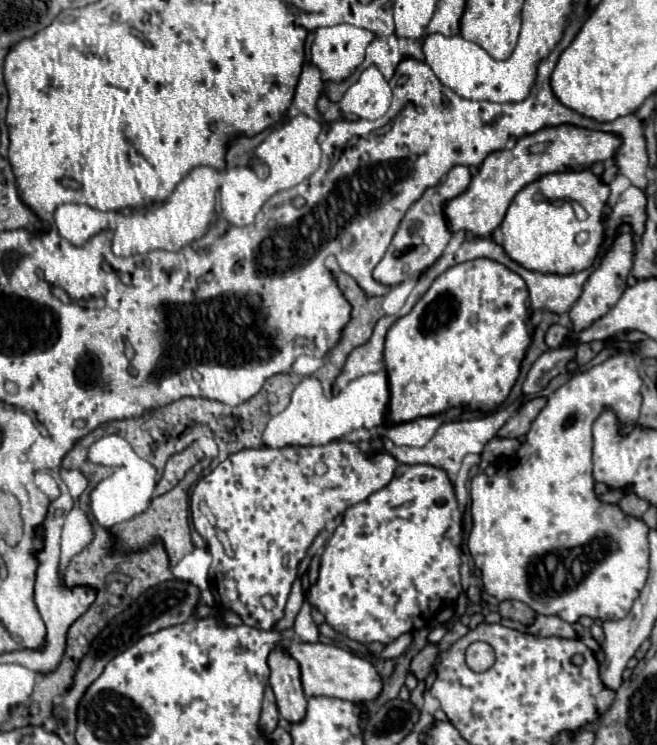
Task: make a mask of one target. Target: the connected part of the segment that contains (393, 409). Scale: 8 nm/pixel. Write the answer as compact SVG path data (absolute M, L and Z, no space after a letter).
M474 258L440 274L416 306L388 330L384 344L384 364L390 384L386 424L438 416L456 406L472 412L492 412L500 408L520 376L520 364L532 342L526 300L526 282L516 272L490 258Z

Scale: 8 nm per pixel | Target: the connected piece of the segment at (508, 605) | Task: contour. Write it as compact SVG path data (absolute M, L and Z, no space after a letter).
M516 600L500 602L500 610L498 612L500 612L502 618L516 620L516 622L520 622L524 626L530 626L534 622L534 618L536 618L536 612L530 606L522 604L522 602L516 602Z

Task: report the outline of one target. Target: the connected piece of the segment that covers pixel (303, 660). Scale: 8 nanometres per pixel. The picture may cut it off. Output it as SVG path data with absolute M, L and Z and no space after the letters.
M294 642L294 644L288 644L286 650L300 664L302 686L304 686L304 694L308 698L310 696L330 696L330 698L364 704L364 702L374 702L384 688L384 682L376 670L376 666L370 660L360 658L348 650L342 650L340 646L322 644L322 642L316 642L316 644Z

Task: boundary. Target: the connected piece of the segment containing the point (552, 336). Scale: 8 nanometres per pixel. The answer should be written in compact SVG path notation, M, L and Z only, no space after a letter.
M554 324L546 334L546 344L548 348L560 348L566 342L566 338L568 338L568 328L564 324Z

